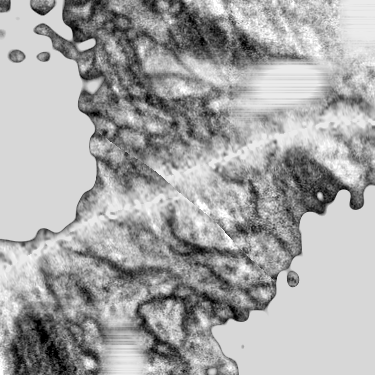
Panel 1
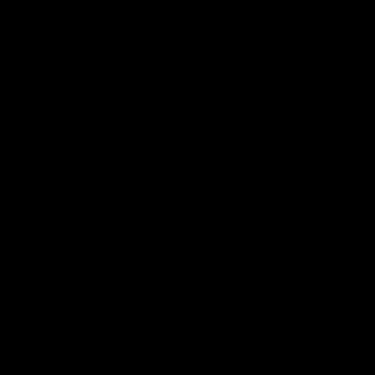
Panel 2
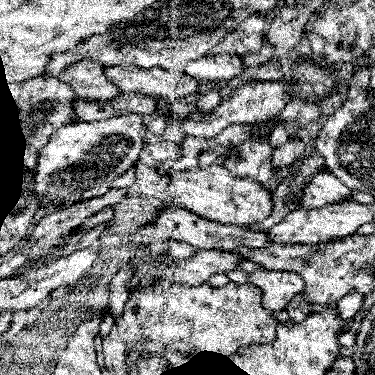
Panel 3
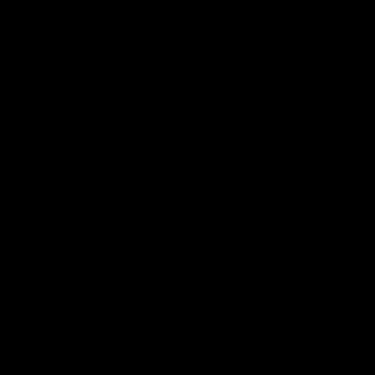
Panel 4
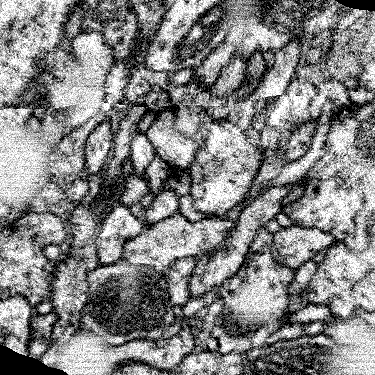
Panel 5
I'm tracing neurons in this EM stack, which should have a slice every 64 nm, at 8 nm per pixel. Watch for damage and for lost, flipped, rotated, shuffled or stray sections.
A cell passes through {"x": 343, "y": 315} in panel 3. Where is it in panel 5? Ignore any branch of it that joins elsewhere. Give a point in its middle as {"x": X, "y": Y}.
{"x": 308, "y": 314}

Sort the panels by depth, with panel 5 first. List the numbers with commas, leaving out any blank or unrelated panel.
5, 1, 3

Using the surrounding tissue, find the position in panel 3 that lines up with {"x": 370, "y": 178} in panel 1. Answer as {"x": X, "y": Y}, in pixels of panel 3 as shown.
{"x": 42, "y": 162}

